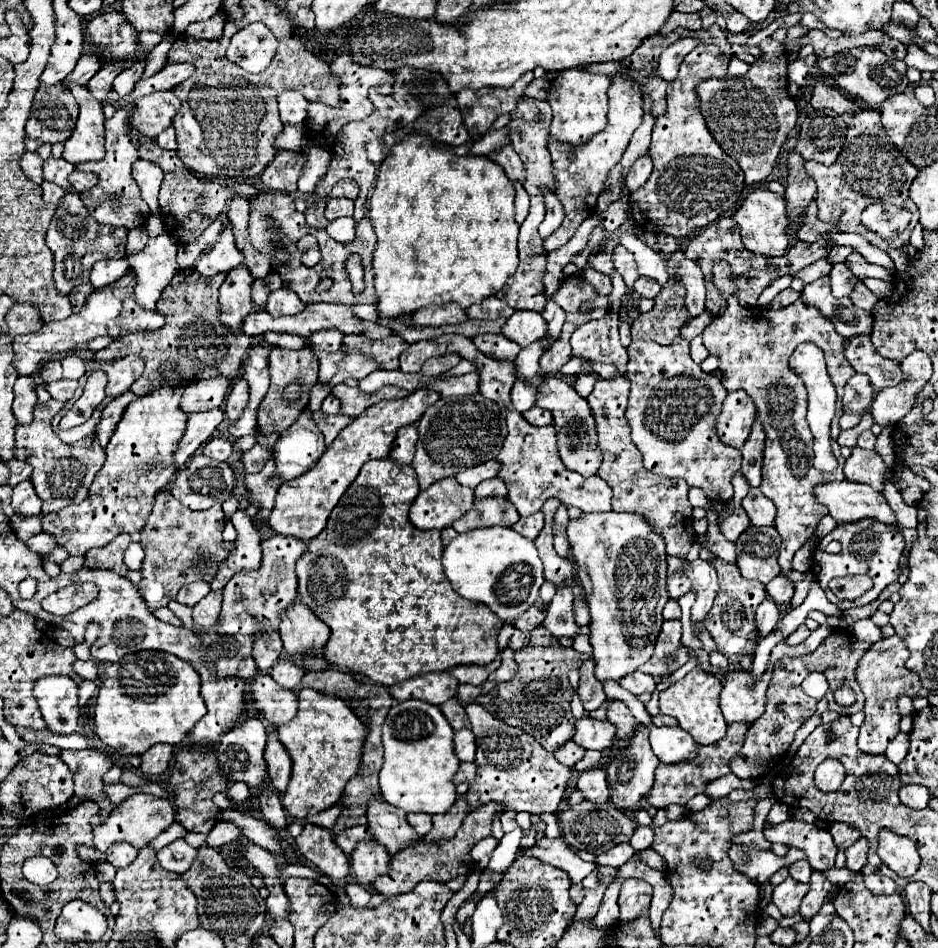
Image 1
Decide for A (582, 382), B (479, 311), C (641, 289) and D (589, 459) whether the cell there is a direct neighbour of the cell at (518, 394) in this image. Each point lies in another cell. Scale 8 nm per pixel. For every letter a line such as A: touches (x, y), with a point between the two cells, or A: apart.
A: apart
B: apart
C: apart
D: touches (530, 386)

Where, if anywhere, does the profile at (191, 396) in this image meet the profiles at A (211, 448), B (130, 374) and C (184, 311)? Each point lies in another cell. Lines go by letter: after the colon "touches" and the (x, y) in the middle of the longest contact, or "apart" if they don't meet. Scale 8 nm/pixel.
A: apart
B: apart
C: touches (209, 378)

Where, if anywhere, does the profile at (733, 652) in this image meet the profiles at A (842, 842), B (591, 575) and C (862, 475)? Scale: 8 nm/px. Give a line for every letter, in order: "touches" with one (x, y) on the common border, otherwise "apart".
A: apart
B: apart
C: apart

